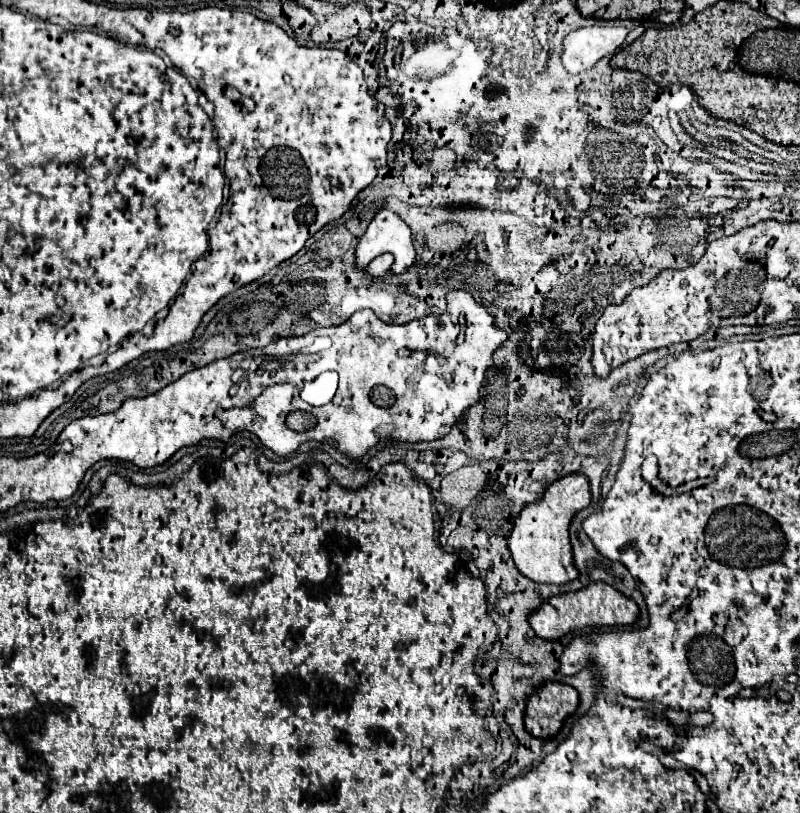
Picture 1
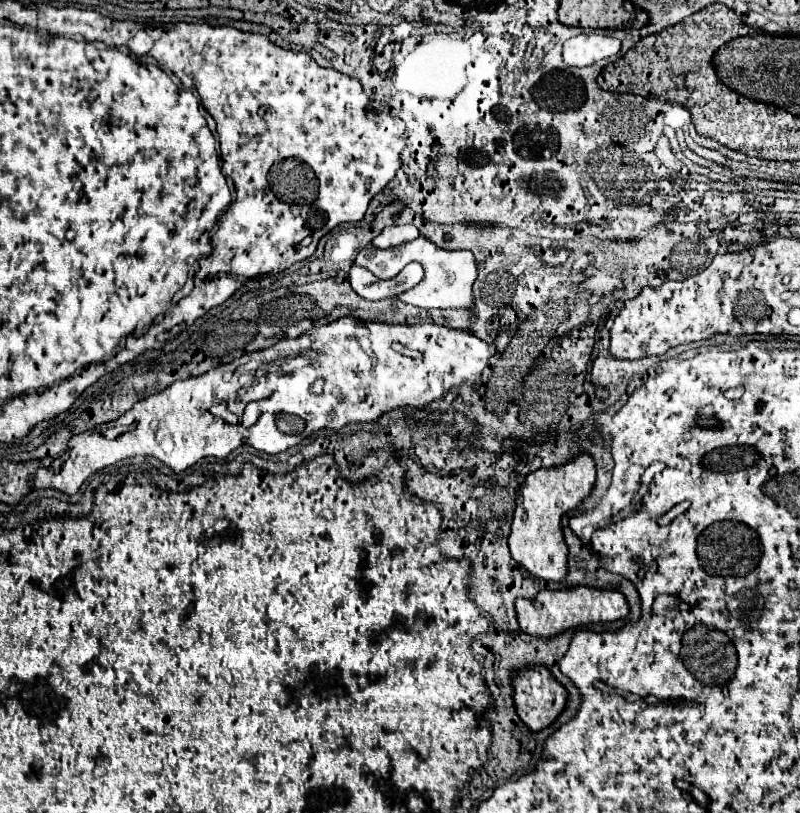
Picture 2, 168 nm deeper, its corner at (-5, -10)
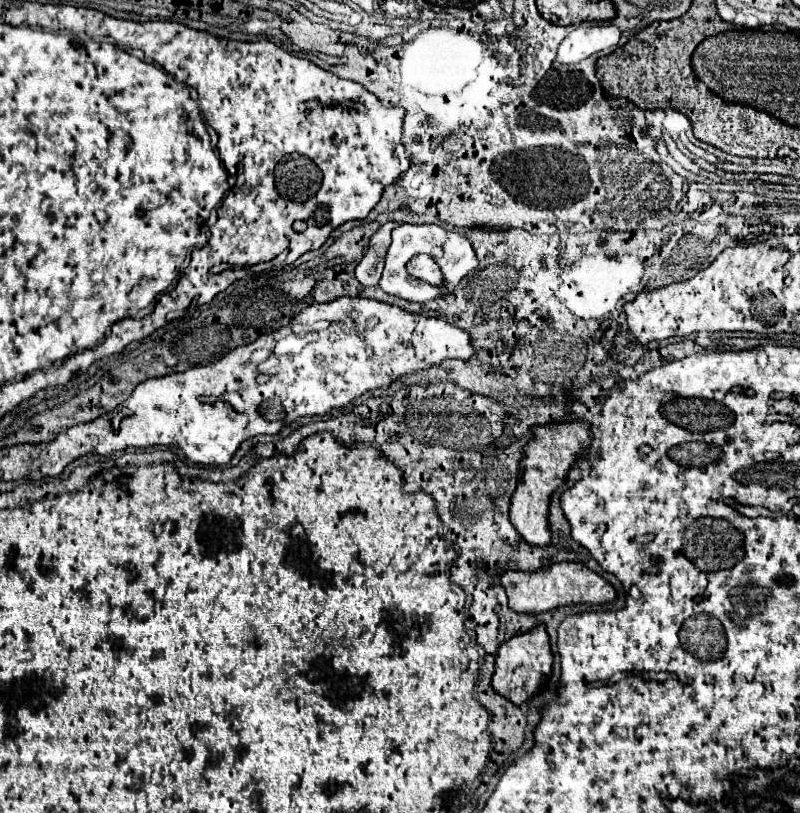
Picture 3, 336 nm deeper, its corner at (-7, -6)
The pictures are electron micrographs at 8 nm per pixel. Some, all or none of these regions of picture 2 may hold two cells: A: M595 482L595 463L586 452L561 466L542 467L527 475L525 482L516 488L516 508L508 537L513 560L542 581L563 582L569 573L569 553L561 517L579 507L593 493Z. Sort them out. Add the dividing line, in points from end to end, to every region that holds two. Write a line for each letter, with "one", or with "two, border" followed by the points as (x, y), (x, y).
A: one

